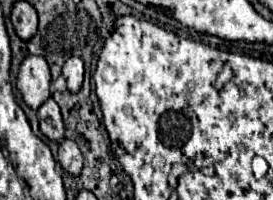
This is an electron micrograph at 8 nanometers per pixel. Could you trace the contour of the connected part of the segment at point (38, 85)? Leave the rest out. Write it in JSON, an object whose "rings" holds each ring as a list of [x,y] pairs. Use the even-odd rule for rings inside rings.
{"rings":[[[42,56],[24,58],[16,88],[32,110],[38,110],[50,98],[50,68]]]}

